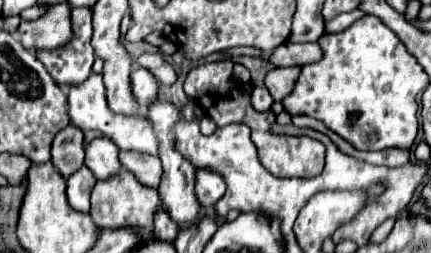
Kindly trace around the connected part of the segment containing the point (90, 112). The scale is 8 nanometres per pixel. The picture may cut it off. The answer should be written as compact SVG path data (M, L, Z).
M91 74L87 82L79 86L69 88L69 116L73 120L73 126L81 130L99 130L107 138L111 138L121 150L139 150L157 156L159 154L159 140L157 134L151 126L151 120L147 114L135 114L135 116L125 116L125 114L115 114L107 106L105 98L105 86L103 86L103 76Z

